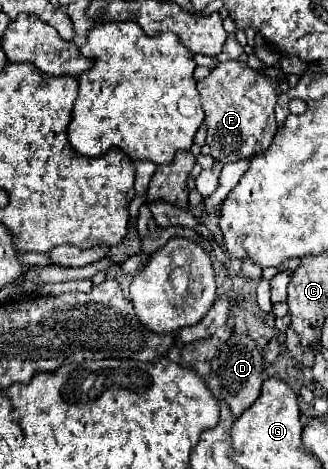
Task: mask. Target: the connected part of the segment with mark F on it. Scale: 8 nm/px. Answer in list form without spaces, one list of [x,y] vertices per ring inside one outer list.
[[[233,59],[217,63],[209,77],[197,83],[197,91],[205,111],[207,145],[211,147],[211,157],[215,161],[235,163],[239,159],[249,159],[251,155],[267,151],[277,131],[273,109],[279,97],[279,87],[273,79],[251,69],[245,61]]]

